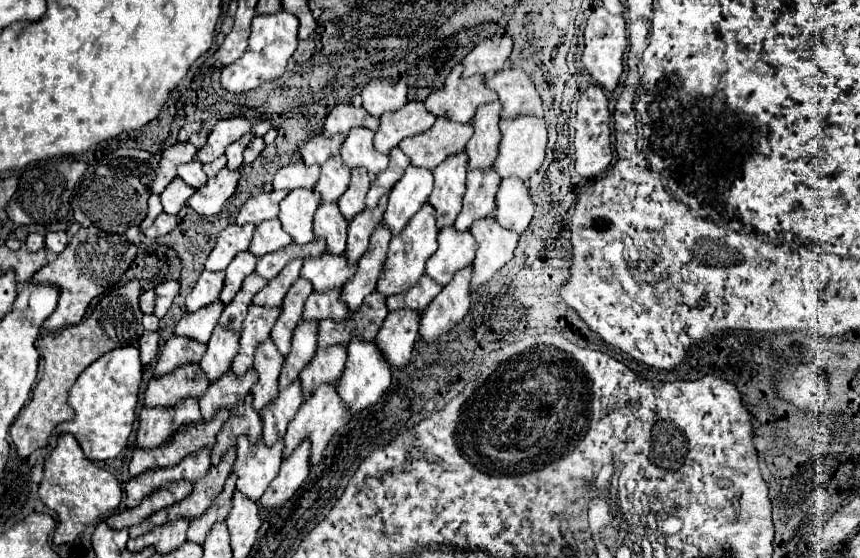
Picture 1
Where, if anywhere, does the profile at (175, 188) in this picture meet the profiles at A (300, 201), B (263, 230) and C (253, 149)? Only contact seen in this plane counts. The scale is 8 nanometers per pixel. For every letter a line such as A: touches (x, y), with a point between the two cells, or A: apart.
A: apart
B: apart
C: apart

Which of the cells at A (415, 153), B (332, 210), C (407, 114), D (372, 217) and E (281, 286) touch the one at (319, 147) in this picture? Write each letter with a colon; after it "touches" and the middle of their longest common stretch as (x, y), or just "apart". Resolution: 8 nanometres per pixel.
A: apart
B: apart
C: apart
D: apart
E: apart

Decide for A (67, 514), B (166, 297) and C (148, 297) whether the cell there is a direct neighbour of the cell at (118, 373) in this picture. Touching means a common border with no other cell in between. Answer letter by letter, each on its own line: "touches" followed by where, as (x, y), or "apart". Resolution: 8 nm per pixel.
A: touches (80, 446)
B: apart
C: apart

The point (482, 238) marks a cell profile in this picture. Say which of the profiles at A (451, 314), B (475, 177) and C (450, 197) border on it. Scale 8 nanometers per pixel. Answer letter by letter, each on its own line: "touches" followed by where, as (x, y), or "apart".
A: touches (470, 279)
B: touches (478, 220)
C: apart

